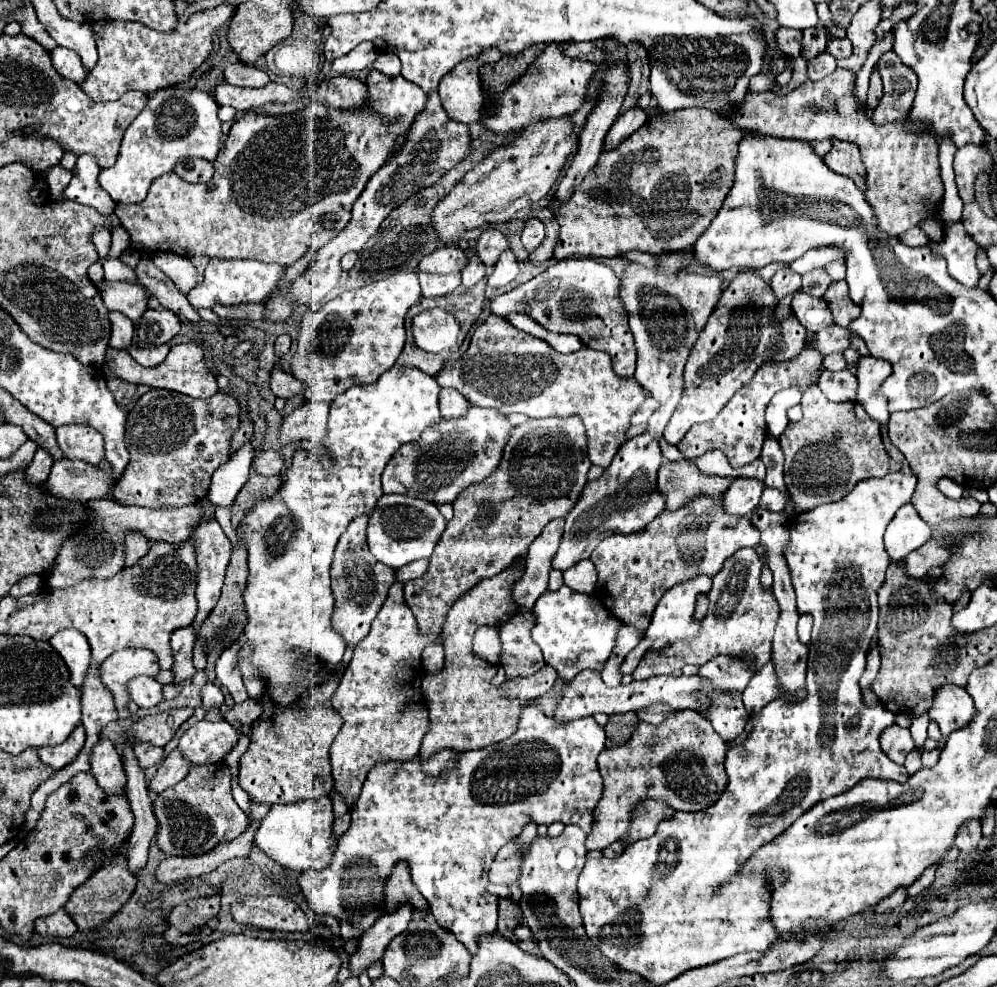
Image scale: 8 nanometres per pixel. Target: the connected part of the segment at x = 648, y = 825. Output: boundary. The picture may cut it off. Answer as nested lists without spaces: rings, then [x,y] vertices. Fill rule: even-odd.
[[[643,801],[633,813],[631,813],[631,823],[625,835],[621,835],[623,847],[633,845],[639,839],[651,837],[657,831],[657,825],[665,819],[671,819],[675,815],[673,809],[669,809],[665,803],[661,801]]]

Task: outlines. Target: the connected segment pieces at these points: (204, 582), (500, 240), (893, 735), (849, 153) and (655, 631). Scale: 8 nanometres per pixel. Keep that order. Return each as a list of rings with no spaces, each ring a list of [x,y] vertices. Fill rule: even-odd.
[[[209,515],[209,519],[205,519],[205,523],[201,523],[201,527],[197,527],[197,531],[193,533],[193,537],[189,537],[189,541],[193,543],[193,549],[197,553],[197,563],[199,563],[199,571],[197,571],[197,587],[195,587],[195,597],[199,603],[199,611],[197,611],[197,619],[193,621],[193,627],[199,629],[201,623],[209,617],[209,611],[213,611],[219,593],[221,593],[221,585],[223,585],[223,575],[229,563],[229,555],[231,555],[231,543],[225,537],[221,525],[217,523],[217,519],[213,515]]]
[[[489,227],[481,233],[481,237],[477,239],[477,245],[475,245],[475,251],[477,255],[481,257],[481,261],[491,267],[497,263],[499,255],[509,249],[509,237],[505,233],[501,233],[499,229],[495,227]]]
[[[893,725],[893,727],[887,727],[881,733],[881,749],[885,751],[885,755],[891,761],[895,761],[895,763],[901,765],[905,761],[905,757],[915,749],[915,743],[911,739],[909,729]]]
[[[835,141],[831,151],[823,159],[829,169],[851,177],[857,183],[857,187],[865,187],[865,167],[863,167],[859,149],[853,143]]]
[[[699,575],[689,583],[679,583],[677,587],[671,587],[669,591],[665,591],[661,603],[657,603],[657,611],[653,611],[651,625],[647,627],[647,633],[645,633],[645,637],[651,639],[651,649],[663,649],[677,641],[689,641],[699,633],[699,623],[693,621],[695,601],[701,591],[709,591],[709,589],[711,589],[711,579]]]

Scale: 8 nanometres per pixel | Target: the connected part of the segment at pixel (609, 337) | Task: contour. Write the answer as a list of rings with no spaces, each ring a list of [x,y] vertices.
[[[565,259],[557,261],[531,281],[495,297],[491,311],[499,317],[509,313],[523,313],[533,317],[539,325],[555,333],[577,335],[583,345],[611,355],[617,377],[633,379],[637,351],[629,331],[629,319],[619,303],[619,277],[597,259]]]

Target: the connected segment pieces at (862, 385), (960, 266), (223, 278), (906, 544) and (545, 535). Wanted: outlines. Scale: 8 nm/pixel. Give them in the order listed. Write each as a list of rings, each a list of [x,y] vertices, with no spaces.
[[[861,357],[857,363],[857,379],[859,379],[859,393],[857,401],[865,407],[871,419],[887,425],[889,411],[887,411],[887,397],[881,395],[883,381],[891,375],[891,363],[885,359],[875,357]]]
[[[961,223],[945,227],[943,237],[945,237],[945,241],[941,245],[931,243],[929,247],[935,253],[945,257],[947,267],[949,267],[949,275],[953,279],[957,279],[965,287],[975,287],[981,277],[981,273],[975,265],[975,255],[977,255],[979,245],[965,233]]]
[[[211,259],[205,269],[205,281],[201,285],[197,285],[187,295],[187,299],[193,305],[193,309],[199,309],[199,307],[211,309],[215,303],[221,303],[221,305],[259,303],[259,301],[267,299],[267,295],[275,289],[283,271],[285,271],[285,267],[275,265],[275,263],[263,263],[263,261],[251,261],[251,259],[235,259],[235,261]]]
[[[903,505],[885,533],[885,549],[891,559],[905,559],[911,551],[929,541],[933,529],[917,515],[913,505]]]
[[[553,519],[545,525],[541,535],[531,543],[525,557],[525,575],[513,585],[513,597],[521,609],[531,609],[533,603],[547,591],[553,555],[559,549],[565,519]]]

